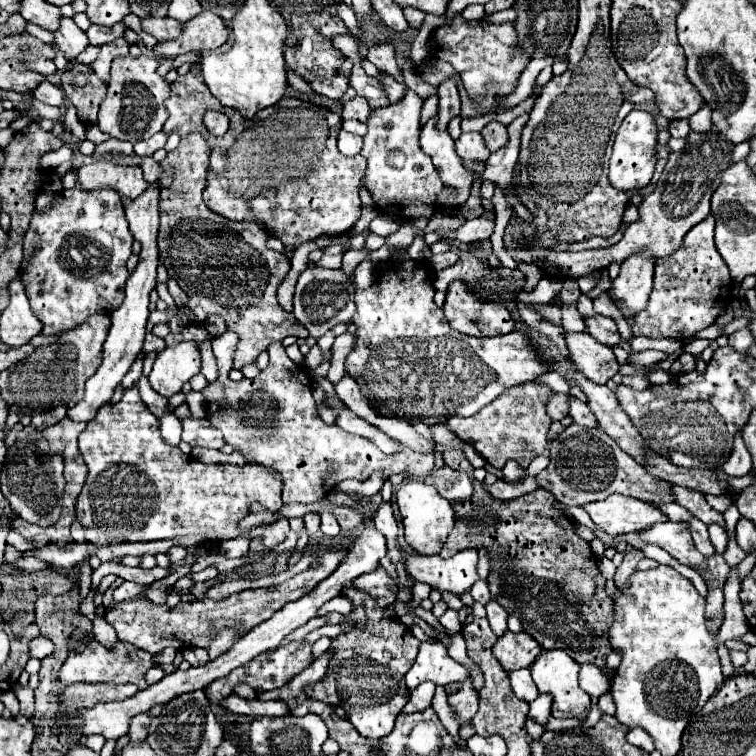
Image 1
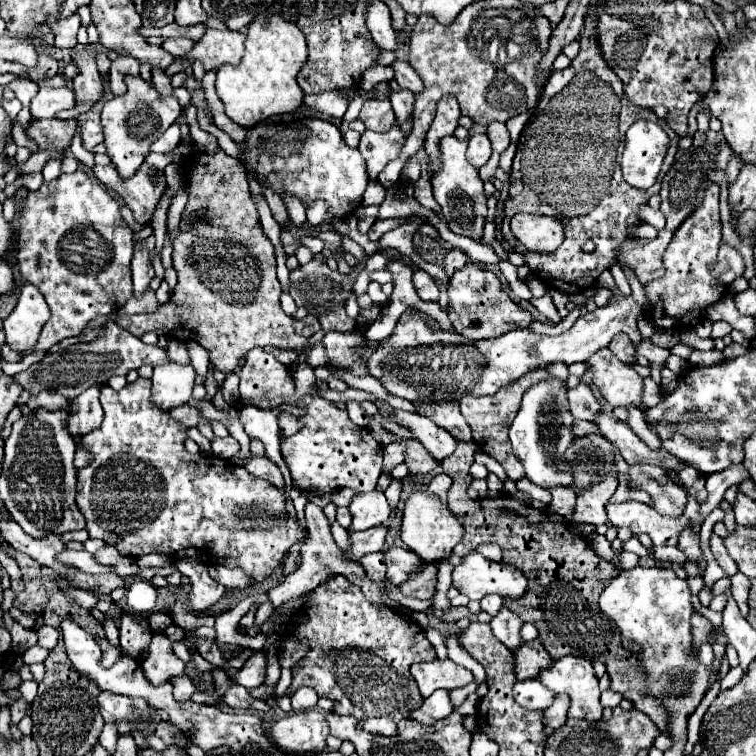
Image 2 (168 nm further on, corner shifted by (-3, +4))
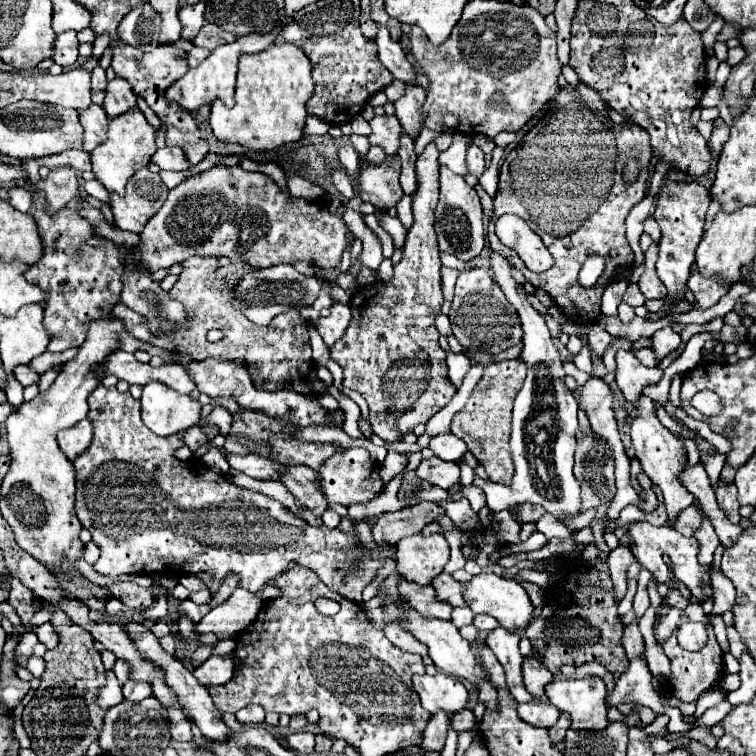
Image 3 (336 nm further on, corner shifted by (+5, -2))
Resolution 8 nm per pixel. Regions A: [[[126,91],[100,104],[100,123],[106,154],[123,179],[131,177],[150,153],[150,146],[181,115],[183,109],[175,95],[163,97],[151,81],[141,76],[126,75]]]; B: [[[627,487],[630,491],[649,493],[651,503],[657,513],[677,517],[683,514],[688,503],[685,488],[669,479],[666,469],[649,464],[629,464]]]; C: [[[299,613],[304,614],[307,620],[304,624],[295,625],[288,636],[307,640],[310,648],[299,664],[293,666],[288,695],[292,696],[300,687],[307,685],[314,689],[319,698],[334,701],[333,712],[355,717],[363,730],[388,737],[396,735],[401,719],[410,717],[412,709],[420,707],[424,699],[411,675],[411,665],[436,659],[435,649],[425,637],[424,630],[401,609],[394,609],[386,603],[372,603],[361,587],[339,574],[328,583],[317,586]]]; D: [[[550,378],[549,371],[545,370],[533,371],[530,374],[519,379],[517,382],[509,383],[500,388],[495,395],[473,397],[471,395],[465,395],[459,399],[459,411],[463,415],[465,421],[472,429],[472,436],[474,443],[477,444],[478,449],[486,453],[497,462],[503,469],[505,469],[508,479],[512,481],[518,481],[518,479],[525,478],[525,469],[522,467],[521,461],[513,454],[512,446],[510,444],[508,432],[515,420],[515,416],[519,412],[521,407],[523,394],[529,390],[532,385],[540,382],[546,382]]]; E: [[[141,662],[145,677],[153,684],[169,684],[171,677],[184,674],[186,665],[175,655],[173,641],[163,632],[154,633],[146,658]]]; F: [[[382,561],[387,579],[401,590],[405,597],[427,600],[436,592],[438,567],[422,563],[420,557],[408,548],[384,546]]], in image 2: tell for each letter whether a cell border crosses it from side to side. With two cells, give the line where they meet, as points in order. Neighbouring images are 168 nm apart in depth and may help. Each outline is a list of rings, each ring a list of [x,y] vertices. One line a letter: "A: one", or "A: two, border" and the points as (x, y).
A: one
B: one
C: one
D: one
E: one
F: two, border (423, 563), (416, 571), (412, 571), (398, 586)

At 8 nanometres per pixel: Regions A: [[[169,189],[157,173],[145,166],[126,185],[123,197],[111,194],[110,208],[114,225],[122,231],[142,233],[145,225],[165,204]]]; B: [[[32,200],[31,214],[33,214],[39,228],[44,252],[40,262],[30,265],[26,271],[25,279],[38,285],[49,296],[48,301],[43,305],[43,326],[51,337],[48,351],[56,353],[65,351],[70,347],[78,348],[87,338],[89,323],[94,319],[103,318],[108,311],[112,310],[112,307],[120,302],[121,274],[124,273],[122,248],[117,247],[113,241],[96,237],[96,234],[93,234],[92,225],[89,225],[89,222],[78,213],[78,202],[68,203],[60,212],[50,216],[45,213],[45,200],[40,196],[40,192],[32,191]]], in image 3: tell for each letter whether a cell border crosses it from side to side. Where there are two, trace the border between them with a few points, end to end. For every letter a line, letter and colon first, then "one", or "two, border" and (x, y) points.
A: one
B: one

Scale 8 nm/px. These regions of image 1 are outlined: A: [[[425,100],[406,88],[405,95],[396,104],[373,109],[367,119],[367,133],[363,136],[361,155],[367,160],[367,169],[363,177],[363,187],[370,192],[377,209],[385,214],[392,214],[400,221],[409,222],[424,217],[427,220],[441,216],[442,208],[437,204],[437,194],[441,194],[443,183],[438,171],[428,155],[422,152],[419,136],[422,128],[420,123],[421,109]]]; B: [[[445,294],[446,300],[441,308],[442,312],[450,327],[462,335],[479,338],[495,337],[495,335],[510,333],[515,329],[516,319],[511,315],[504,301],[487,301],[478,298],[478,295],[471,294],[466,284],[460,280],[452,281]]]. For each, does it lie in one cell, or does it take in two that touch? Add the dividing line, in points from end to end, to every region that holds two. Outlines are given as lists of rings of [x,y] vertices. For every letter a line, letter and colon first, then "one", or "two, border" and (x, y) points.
A: one
B: one

